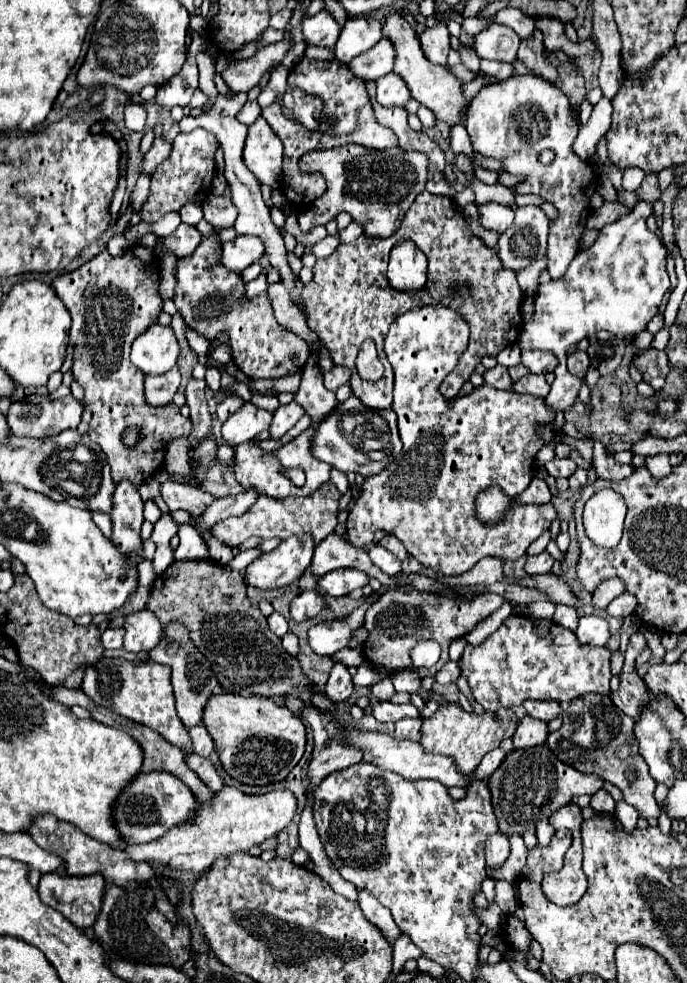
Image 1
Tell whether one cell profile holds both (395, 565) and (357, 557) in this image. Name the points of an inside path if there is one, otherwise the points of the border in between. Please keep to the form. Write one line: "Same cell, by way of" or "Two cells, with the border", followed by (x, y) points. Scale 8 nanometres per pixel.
Two cells, with the border (368, 548), (368, 553), (371, 557), (371, 560), (373, 561), (373, 564), (375, 564), (375, 566), (378, 566), (385, 574), (396, 576)

